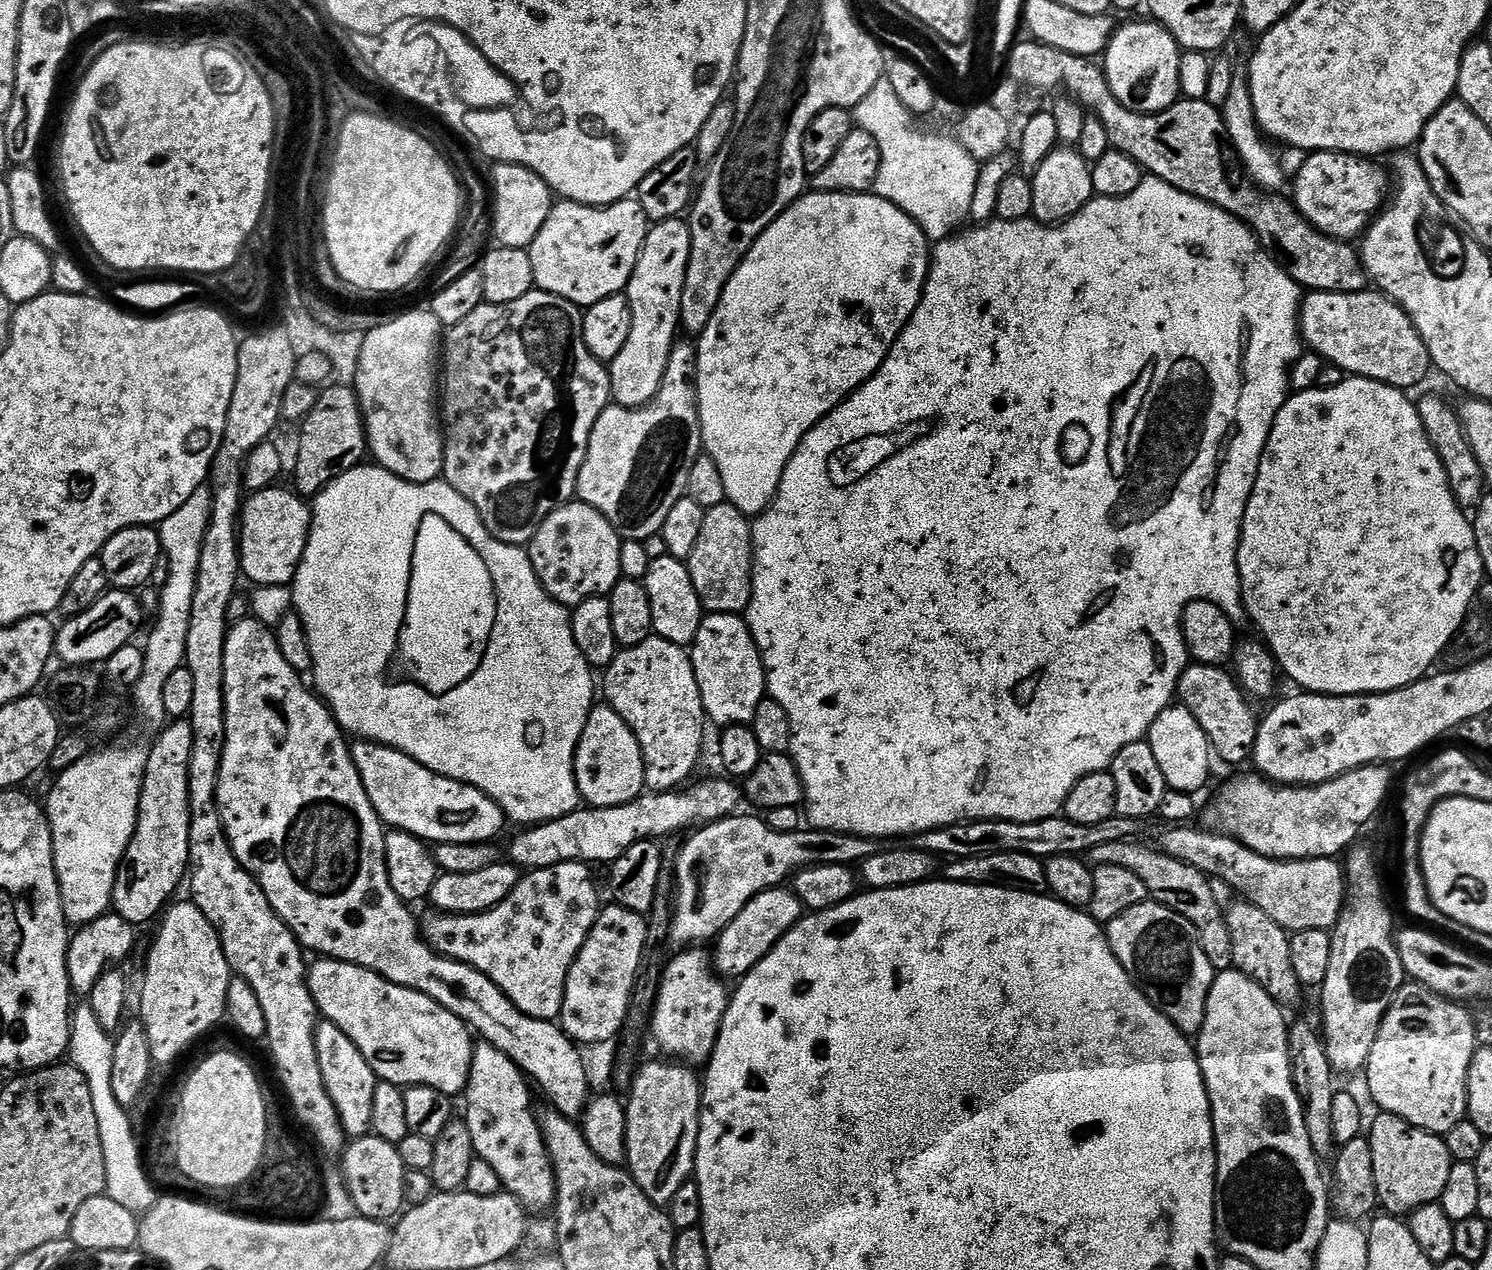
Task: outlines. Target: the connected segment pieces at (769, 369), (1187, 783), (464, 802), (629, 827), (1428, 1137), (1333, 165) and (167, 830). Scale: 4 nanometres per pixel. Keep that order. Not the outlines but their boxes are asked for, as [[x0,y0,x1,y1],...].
[[696,191,930,518],[1146,706,1214,793],[351,739,506,846],[506,779,742,870],[1366,1111,1454,1218],[1290,152,1388,242],[112,718,194,926]]

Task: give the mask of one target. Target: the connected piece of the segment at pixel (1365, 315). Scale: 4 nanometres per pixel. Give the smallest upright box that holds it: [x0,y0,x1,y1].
[1300,290,1433,390]

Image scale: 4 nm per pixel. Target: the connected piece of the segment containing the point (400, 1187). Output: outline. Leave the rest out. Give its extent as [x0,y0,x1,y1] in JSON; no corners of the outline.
[344,1134,405,1222]

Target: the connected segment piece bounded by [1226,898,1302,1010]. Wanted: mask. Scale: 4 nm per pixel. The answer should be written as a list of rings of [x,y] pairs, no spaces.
[[[1237,899],[1237,904],[1227,905],[1226,915],[1230,926],[1230,942],[1234,945],[1234,962],[1232,963],[1235,971],[1249,976],[1270,998],[1274,998],[1276,1003],[1285,1010],[1291,1010],[1300,1000],[1302,985],[1298,982],[1298,974],[1294,974],[1294,961],[1290,958],[1290,933],[1266,910],[1258,910],[1246,899]]]

